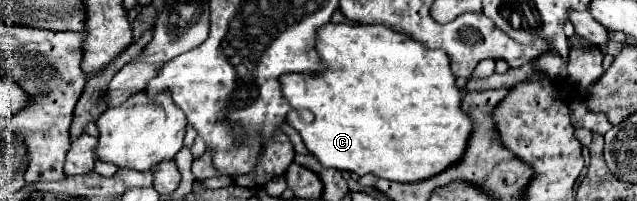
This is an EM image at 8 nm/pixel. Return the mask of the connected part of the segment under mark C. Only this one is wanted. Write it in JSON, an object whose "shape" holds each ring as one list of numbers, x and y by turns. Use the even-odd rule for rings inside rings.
{"shape":[[328,23,318,31,318,43,316,43,316,51,320,55,320,59,324,59,324,63,328,65,320,77,312,77,312,75,284,75,282,77,282,93,288,99,288,103,292,105,292,113,288,115,288,123,302,135,306,147,312,151,312,155,316,155,320,159,320,163,324,167,332,167,332,169,340,169,340,171,352,171,356,175,376,175,380,179,388,179,388,181,398,181,398,183,418,183,424,179,430,179,446,169,450,169,454,163,458,163,462,159,462,155,466,153,466,143,474,131,474,123,470,119,468,113,462,111,462,93,456,87,456,77,450,69,450,57,446,51,442,49,426,49,420,41,412,39,410,35,400,35,394,29,388,29,384,25,334,25],[308,109,314,115,312,123,304,123,304,119,300,117,300,111]]}

